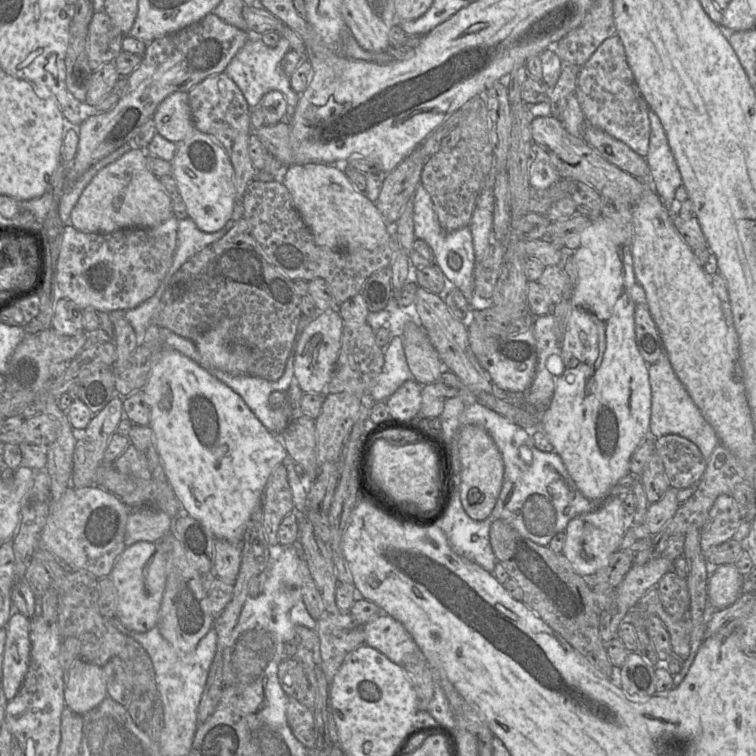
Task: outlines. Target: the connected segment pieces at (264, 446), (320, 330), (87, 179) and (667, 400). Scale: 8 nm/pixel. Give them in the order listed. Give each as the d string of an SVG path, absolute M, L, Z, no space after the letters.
M166 347L163 348L159 358L151 369L143 390L145 393L145 401L150 407L149 426L152 428L154 433L155 446L161 458L168 482L181 504L182 512L203 524L212 532L215 538L224 539L235 544L241 544L247 523L263 498L263 494L272 471L276 466L282 464L288 456L282 441L277 435L268 431L264 427L239 394L234 392L226 384L215 378L204 368L177 350Z
M338 307L335 310L318 312L302 332L294 359L293 377L303 393L324 392L335 370L344 326Z
M128 142L119 149L92 165L71 187L68 189L59 204L59 216L64 225L72 225L70 220L71 211L78 202L82 192L91 182L93 177L105 166L115 162L124 154L135 148L133 142Z
M661 341L661 350L662 354L659 356L659 358L654 363L648 364L648 376L651 389L651 411L650 411L648 433L650 433L652 436L656 438L666 434L676 434L684 438L687 438L698 447L702 456L705 459L707 459L711 455L715 446L718 444L719 442L718 438L712 426L705 420L700 410L695 405L690 395L688 394L684 385L676 376L670 364L668 355L663 348L662 341Z

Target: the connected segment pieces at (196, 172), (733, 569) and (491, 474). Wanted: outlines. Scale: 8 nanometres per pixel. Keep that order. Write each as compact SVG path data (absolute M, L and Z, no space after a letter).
M195 129L177 143L172 165L174 177L190 217L203 232L222 230L231 219L237 202L232 164L224 148L211 136Z
M721 564L708 576L707 598L716 609L732 605L743 593L744 576L735 564Z
M466 425L459 433L458 450L461 463L460 499L467 515L476 521L485 520L499 497L504 475L501 453L488 432L478 425Z

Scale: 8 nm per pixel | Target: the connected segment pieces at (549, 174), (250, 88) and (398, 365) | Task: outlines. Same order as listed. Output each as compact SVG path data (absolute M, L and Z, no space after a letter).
M533 143L529 165L529 183L534 189L544 190L560 179L549 152L541 145Z
M251 35L244 46L232 58L225 69L225 73L235 82L241 90L244 98L251 108L259 106L262 97L269 91L280 91L287 102L287 111L283 120L290 123L300 94L296 93L290 84L290 77L284 72L281 61L284 55L290 50L289 42L286 38L280 37L275 47L266 46L257 35Z
M395 336L384 353L384 364L370 391L370 398L374 402L386 401L404 382L412 378L403 340Z

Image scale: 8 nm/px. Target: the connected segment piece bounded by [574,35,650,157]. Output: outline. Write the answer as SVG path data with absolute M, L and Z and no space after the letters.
M618 35L604 40L580 68L574 95L589 125L624 142L637 154L643 157L647 155L650 139L649 107L634 80Z

